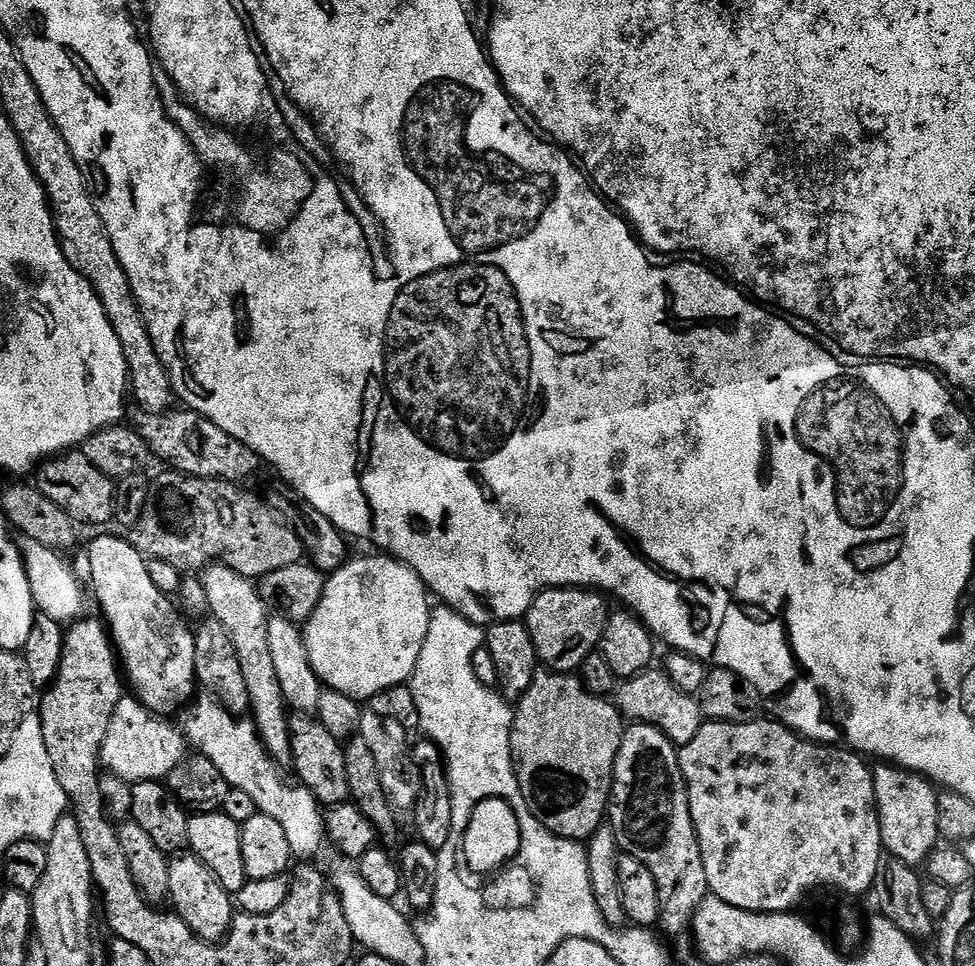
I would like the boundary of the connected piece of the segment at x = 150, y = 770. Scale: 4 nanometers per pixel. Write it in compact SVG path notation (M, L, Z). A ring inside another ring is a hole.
M121 695L118 706L114 706L114 714L110 722L110 730L106 730L106 738L102 742L102 750L100 751L101 765L111 775L128 781L129 784L141 784L144 780L163 781L174 770L174 766L178 766L184 761L186 755L186 737L179 727L176 728L171 724L171 719L161 718L157 713L150 711L135 695Z

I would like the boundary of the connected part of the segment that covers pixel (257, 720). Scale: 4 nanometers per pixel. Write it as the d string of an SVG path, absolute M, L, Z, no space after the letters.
M209 564L203 569L202 579L208 612L218 622L222 622L222 626L226 626L230 642L234 642L234 650L238 650L238 662L242 665L242 675L246 677L246 690L250 690L250 716L256 725L256 733L260 735L260 741L277 764L291 765L290 709L284 701L282 686L278 684L278 673L274 670L274 657L270 654L270 609L260 597L259 587L242 574L238 574L238 570L230 570L225 564Z

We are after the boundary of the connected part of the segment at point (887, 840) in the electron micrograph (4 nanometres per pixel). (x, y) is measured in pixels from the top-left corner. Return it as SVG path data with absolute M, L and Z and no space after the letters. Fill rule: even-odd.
M891 762L877 763L872 768L872 781L884 852L907 864L923 865L942 840L938 830L937 785L919 772L909 772Z

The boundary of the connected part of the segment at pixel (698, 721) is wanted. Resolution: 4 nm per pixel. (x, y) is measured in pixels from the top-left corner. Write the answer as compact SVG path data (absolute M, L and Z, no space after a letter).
M653 666L647 672L632 676L623 681L614 693L614 703L620 709L625 721L637 724L649 724L662 730L673 744L683 746L698 734L706 721L700 712L700 702L695 696L688 696L659 667Z

